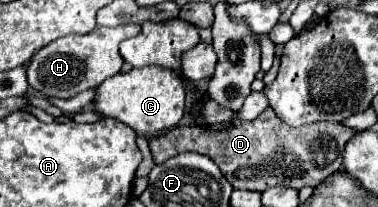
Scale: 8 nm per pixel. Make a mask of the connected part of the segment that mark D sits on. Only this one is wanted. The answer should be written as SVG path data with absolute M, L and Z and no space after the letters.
M267 107L253 121L231 121L219 125L179 125L163 135L151 137L149 147L155 155L155 163L181 151L197 151L209 155L233 189L265 191L267 187L317 187L329 175L335 175L343 165L343 151L349 139L355 137L355 129L343 123L309 123L303 127L291 127L283 123L271 107Z

